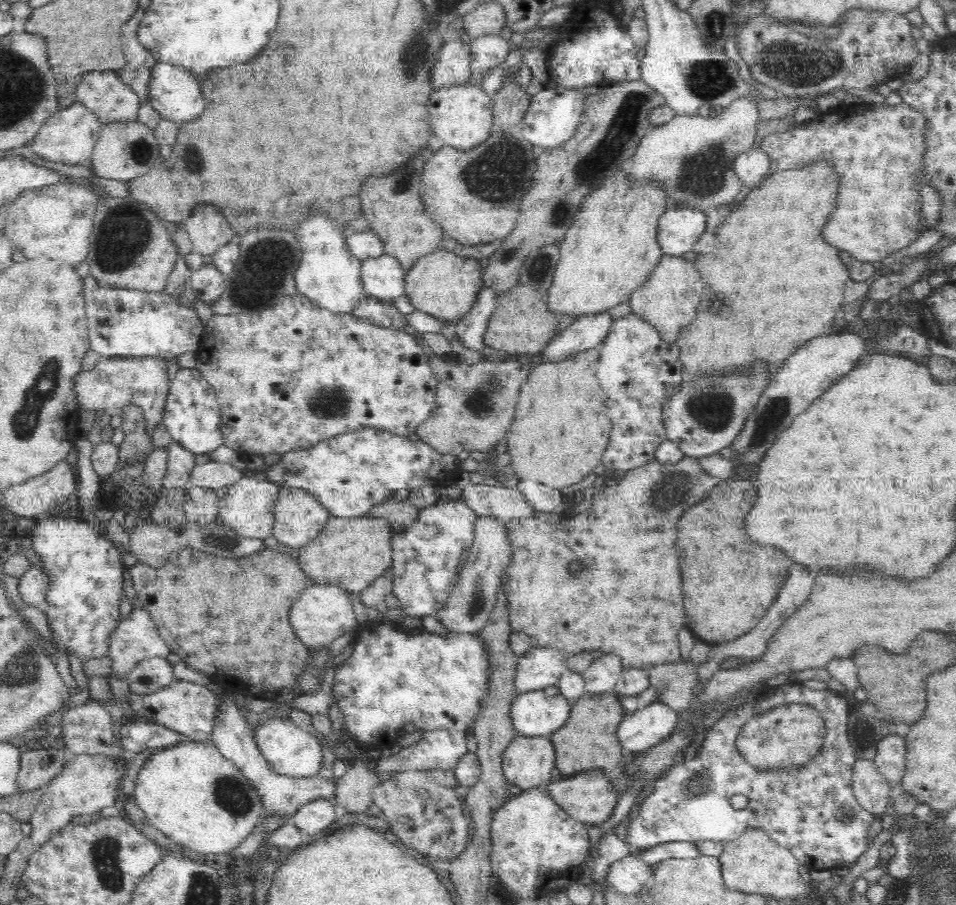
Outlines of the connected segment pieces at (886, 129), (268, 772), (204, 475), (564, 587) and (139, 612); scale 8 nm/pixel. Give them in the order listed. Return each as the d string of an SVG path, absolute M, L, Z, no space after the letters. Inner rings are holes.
M868 103L860 108L832 115L818 115L812 121L803 125L796 125L792 130L782 133L772 133L758 141L761 148L770 159L770 174L780 170L792 170L808 166L820 158L830 160L834 170L840 174L838 186L838 206L830 214L830 222L822 228L822 238L840 251L847 252L852 258L862 261L881 261L904 248L918 238L916 232L922 207L920 186L928 184L927 176L923 172L923 158L926 145L925 134L928 132L924 114L914 110L911 106L896 104L886 106L879 103ZM904 118L912 121L910 126L902 124Z
M224 694L218 705L217 715L214 717L214 730L210 736L212 744L228 758L234 762L234 765L242 771L242 775L252 783L252 787L258 791L262 797L262 805L267 816L261 819L259 823L265 821L270 816L286 816L292 818L297 810L306 803L318 798L326 800L335 798L336 779L327 780L319 775L311 777L288 777L284 774L278 774L272 765L262 756L258 745L253 737L255 729L247 723L242 711L234 703L234 698L230 694Z
M209 461L195 464L190 473L190 485L217 490L223 486L238 482L244 472L224 462Z
M684 456L680 462L674 464L652 461L634 468L634 470L626 471L623 479L613 482L611 486L603 484L593 496L593 506L584 513L567 515L566 518L556 522L556 524L550 524L545 519L536 518L535 513L530 518L512 518L510 522L502 522L508 530L513 551L513 560L511 566L505 571L504 578L511 632L521 632L530 637L531 648L554 647L562 650L568 656L580 654L582 650L590 653L594 650L601 650L603 654L615 654L621 658L624 670L640 668L647 672L657 665L682 662L678 632L682 626L685 626L685 602L682 598L682 582L680 582L681 564L678 564L678 556L674 552L676 528L678 528L678 520L682 518L682 514L706 498L709 490L722 481L723 479L710 476L704 472L698 459L694 457ZM574 562L584 565L584 570L570 572L570 565Z
M136 604L134 610L126 618L123 618L113 630L113 633L110 634L108 650L105 656L112 660L112 673L110 676L126 679L141 660L150 657L166 657L169 653L169 648L159 634L153 618L145 609Z

